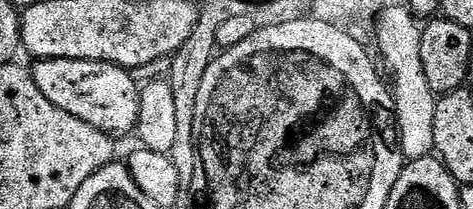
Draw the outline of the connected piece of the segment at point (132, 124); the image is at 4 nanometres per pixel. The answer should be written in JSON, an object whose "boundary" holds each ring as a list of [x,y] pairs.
{"boundary":[[[41,59],[31,68],[38,89],[60,111],[94,125],[102,133],[113,137],[132,135],[136,130],[140,93],[138,83],[132,80],[131,70],[113,63],[82,61],[81,59]]]}

